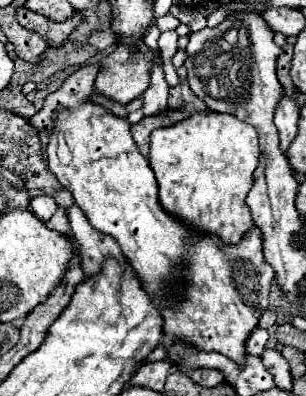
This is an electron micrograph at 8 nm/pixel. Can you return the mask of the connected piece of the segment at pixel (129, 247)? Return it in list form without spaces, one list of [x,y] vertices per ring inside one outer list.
[[[84,102],[80,108],[58,112],[56,120],[54,134],[50,134],[46,148],[50,172],[74,196],[74,204],[86,214],[90,224],[96,230],[114,236],[144,290],[154,298],[164,320],[164,332],[170,338],[186,336],[196,348],[216,350],[242,364],[246,356],[246,336],[254,330],[262,312],[268,310],[268,292],[274,282],[274,270],[262,252],[262,232],[252,226],[238,244],[226,244],[216,234],[202,234],[178,220],[178,216],[166,212],[162,204],[158,204],[154,172],[148,166],[148,160],[138,152],[126,118],[116,118],[104,108]]]

